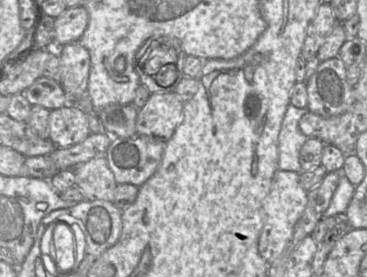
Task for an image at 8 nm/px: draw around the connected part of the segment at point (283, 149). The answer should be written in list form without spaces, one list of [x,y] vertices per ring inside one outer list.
[[[288,105],[278,136],[278,168],[285,171],[302,172],[299,154],[308,137],[299,129],[301,117],[308,108]]]

